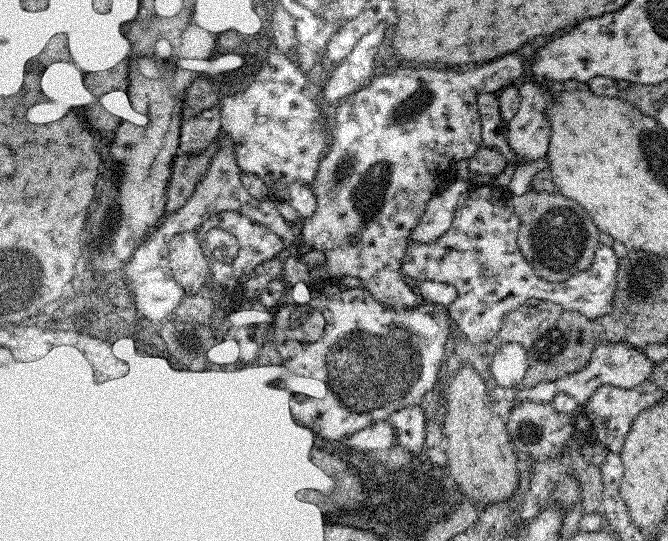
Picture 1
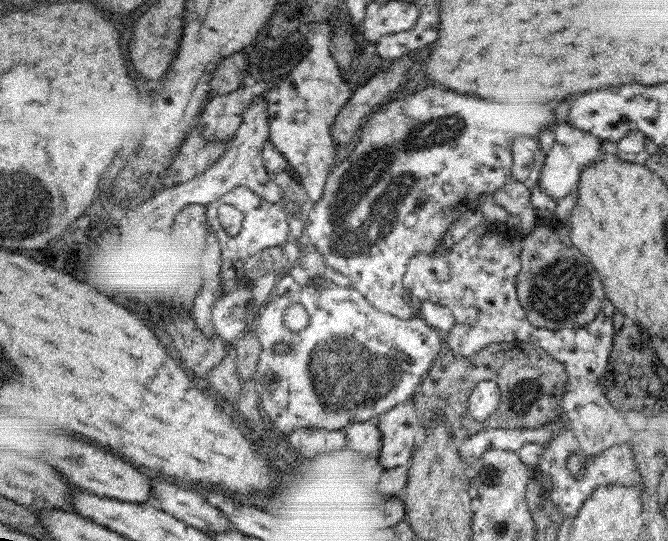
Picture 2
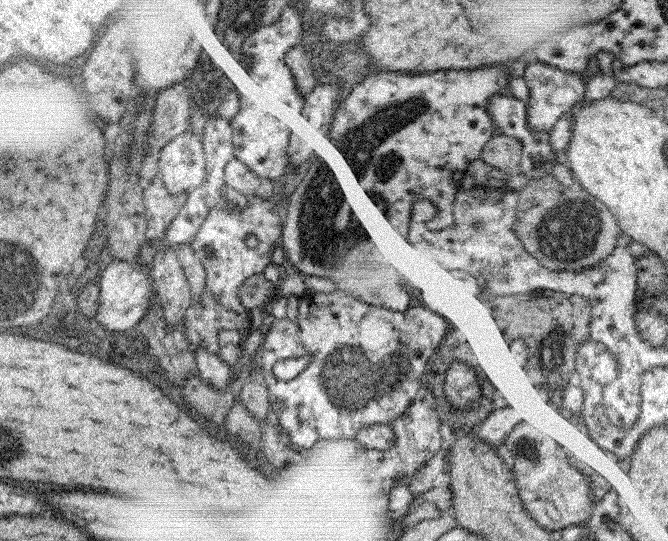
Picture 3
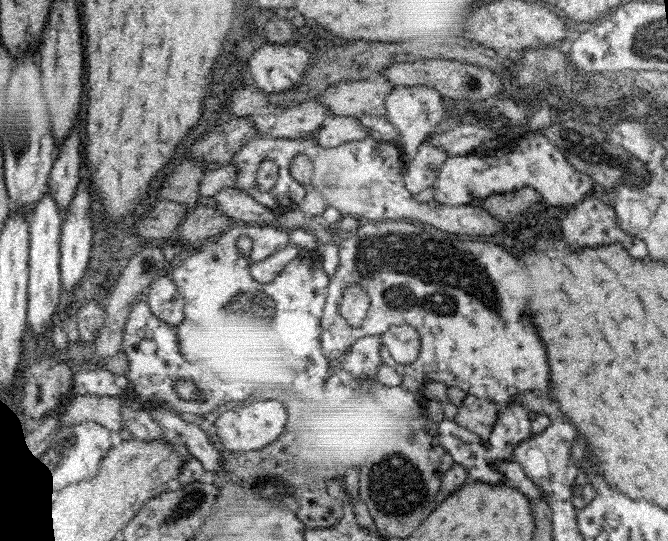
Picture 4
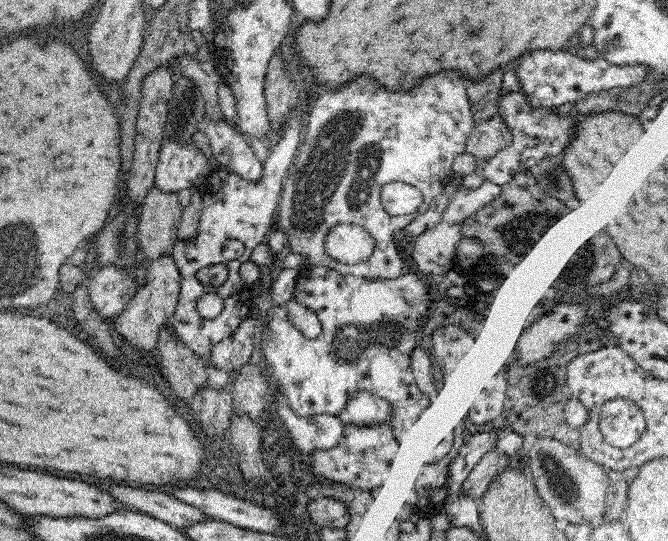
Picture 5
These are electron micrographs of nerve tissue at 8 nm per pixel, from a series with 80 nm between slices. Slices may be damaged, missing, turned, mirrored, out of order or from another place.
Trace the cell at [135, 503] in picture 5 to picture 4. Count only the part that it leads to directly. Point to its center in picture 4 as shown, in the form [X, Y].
[63, 183]

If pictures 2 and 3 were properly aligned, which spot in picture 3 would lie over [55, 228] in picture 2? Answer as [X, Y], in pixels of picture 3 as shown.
[42, 300]

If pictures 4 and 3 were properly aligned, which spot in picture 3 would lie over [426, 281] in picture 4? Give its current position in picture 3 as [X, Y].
[363, 177]

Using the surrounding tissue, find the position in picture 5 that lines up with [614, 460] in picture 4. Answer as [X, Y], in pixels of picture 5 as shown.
[555, 16]

